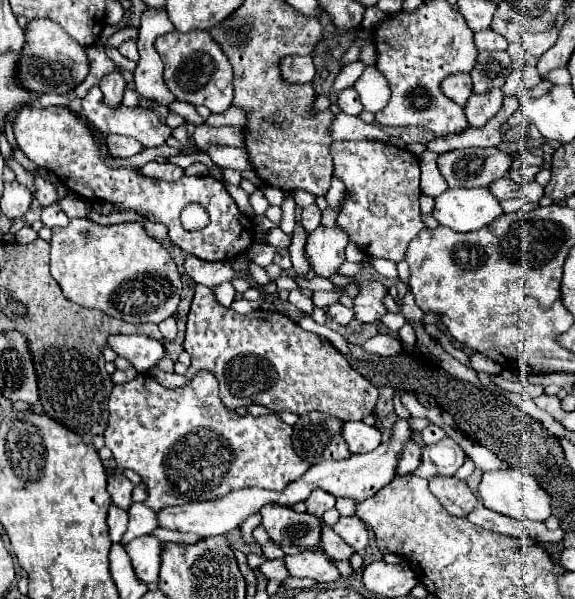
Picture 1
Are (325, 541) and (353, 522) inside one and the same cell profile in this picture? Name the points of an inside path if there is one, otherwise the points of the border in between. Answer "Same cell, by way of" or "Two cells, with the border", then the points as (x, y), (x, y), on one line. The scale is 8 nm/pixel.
Two cells, with the border (332, 527), (332, 529), (339, 535), (339, 538), (342, 538), (343, 542), (346, 542), (347, 546), (350, 546), (351, 550), (354, 550), (356, 553)

